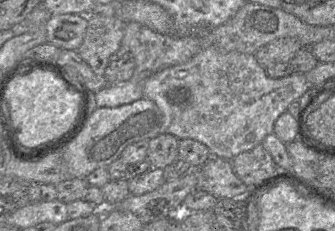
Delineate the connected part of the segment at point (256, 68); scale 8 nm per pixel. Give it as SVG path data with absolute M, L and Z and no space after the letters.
M207 47L187 62L164 68L160 71L152 73L144 77L143 96L156 103L162 113L162 133L168 133L177 139L193 139L206 145L211 156L221 157L232 160L238 154L251 151L258 144L262 144L264 138L273 133L274 124L277 118L287 111L288 106L301 96L303 96L309 88L305 73L293 72L288 76L280 78L272 78L266 74L264 67L257 61L254 54L241 53L237 51L222 51L215 47Z

